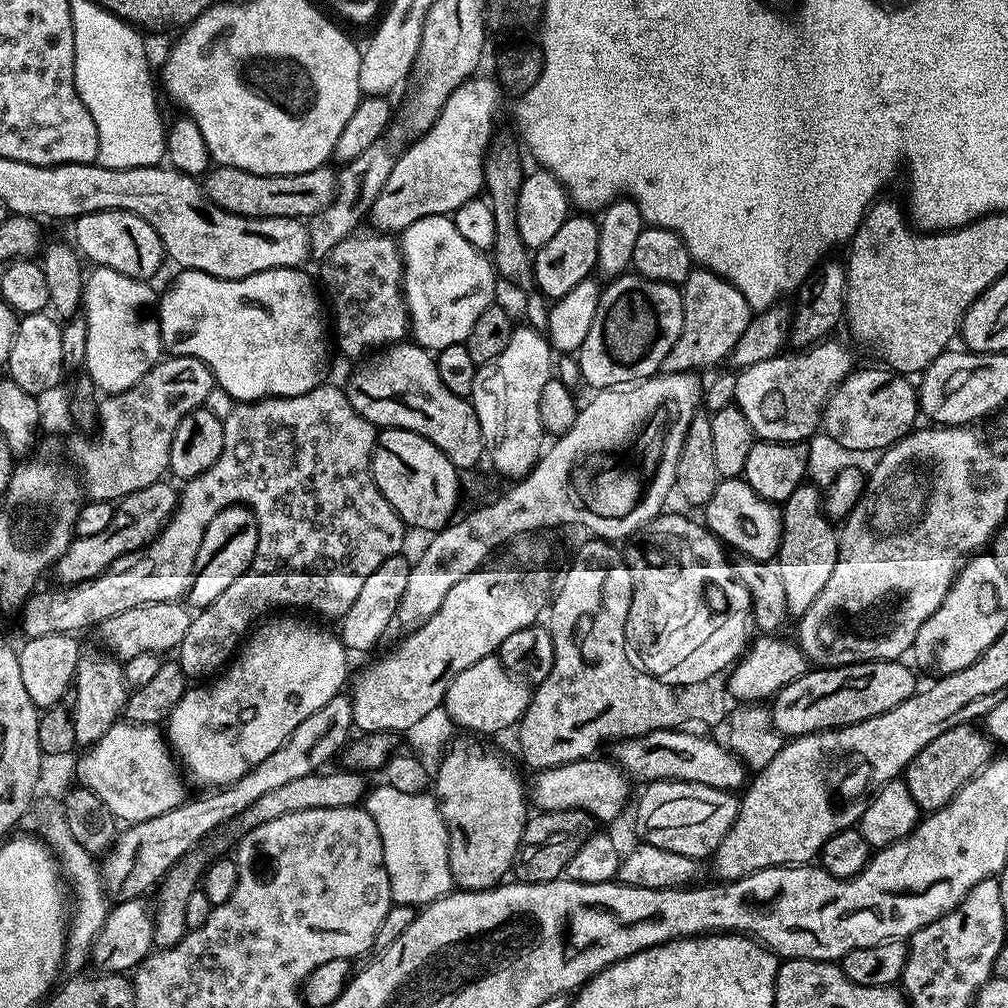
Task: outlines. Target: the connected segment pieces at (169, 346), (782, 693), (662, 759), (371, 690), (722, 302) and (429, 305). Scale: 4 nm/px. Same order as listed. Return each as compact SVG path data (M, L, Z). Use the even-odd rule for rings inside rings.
M275 268L259 272L253 276L247 276L241 280L219 280L205 272L189 272L187 270L179 273L181 276L172 284L172 289L160 300L160 342L163 351L169 357L188 356L190 359L201 360L212 372L215 383L219 391L222 390L228 396L233 396L240 402L264 402L269 398L287 398L289 396L304 396L308 392L313 392L315 388L321 387L325 383L324 371L328 368L328 344L330 348L330 332L324 329L324 316L320 313L322 300L312 289L312 280L300 268Z
M869 661L866 664L849 664L843 668L809 670L776 693L770 704L772 725L781 737L791 738L804 736L808 732L844 728L872 716L882 715L917 691L913 669L903 664L901 661ZM812 684L828 684L828 692L836 692L836 696L828 696L828 700L816 700L816 704L812 704L812 700L808 700Z
M649 729L648 733L642 737L627 737L617 741L614 748L613 759L622 770L633 777L643 776L646 780L680 780L689 784L702 784L705 788L719 788L721 790L743 789L746 784L744 772L746 765L735 752L729 750L723 743L715 744L712 740L707 740L704 736L695 736L692 732L684 732L679 729Z
M496 564L493 568L481 566L453 586L441 604L441 608L424 624L409 631L408 637L393 652L388 652L377 664L372 664L350 688L352 697L352 722L361 733L407 733L414 722L425 717L430 710L443 705L450 682L466 666L474 666L482 658L499 653L502 642L514 634L514 630L533 627L536 615L545 611L544 576L540 572L524 573L520 564Z
M696 270L682 285L684 321L682 334L664 359L663 371L691 372L703 370L724 360L743 341L743 332L750 321L750 305L733 283L710 270Z
M448 214L424 216L421 220L411 221L403 229L404 241L398 244L404 269L402 287L404 303L408 305L410 336L432 354L438 354L443 348L455 344L464 344L479 316L494 304L498 292L498 276L492 260L487 255L479 256L480 252L468 245L468 238L458 234L457 225L457 221Z

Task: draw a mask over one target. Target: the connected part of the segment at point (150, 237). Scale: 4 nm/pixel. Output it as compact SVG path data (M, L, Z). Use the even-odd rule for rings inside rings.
M122 211L91 212L88 216L75 217L75 224L76 240L74 239L74 247L87 263L89 260L89 265L97 268L109 268L117 271L118 274L129 276L131 279L148 282L148 279L159 270L160 263L165 263L166 253L158 234L152 226L134 214Z

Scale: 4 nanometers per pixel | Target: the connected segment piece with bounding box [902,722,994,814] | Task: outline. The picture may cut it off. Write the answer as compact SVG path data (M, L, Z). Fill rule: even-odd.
M961 722L934 738L917 754L902 773L904 785L910 790L921 813L931 814L944 808L955 797L958 789L974 779L981 768L993 759L994 744L983 731L975 732L967 723Z

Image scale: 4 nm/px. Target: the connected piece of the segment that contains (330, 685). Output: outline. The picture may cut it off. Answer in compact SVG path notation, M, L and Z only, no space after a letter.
M296 616L272 619L274 618L265 619L247 637L234 662L229 663L220 676L225 675L221 680L213 679L208 682L213 684L208 684L205 688L189 687L166 717L166 739L183 771L189 777L192 775L198 783L209 784L209 789L219 790L241 780L249 770L270 758L274 750L281 748L301 722L326 706L332 698L341 695L343 688L340 687L349 683L350 653L333 629L331 632L328 628L319 628Z

